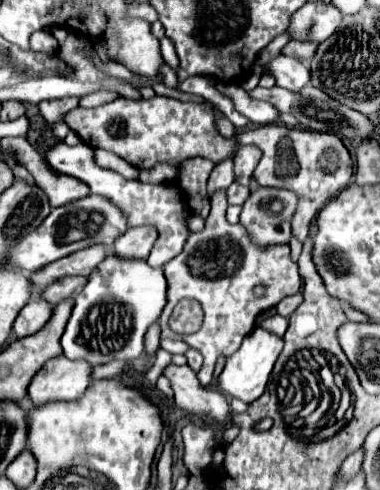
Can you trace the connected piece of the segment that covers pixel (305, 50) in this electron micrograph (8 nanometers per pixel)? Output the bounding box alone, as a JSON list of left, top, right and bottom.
[285,40,319,60]

